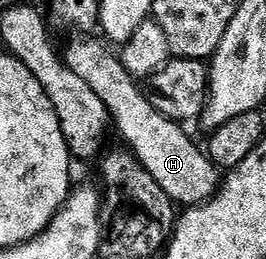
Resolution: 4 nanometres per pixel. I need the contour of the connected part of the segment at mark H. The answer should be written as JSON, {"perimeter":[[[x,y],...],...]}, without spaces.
{"perimeter":[[[73,42],[63,50],[66,66],[103,100],[112,125],[117,126],[126,147],[136,159],[136,165],[149,173],[149,178],[173,202],[182,202],[182,207],[199,206],[211,197],[209,186],[216,187],[219,171],[204,149],[201,150],[185,135],[186,127],[179,122],[172,122],[145,99],[144,91],[135,86],[135,78],[129,74],[116,53],[109,54],[108,45],[100,46],[97,42]]]}

